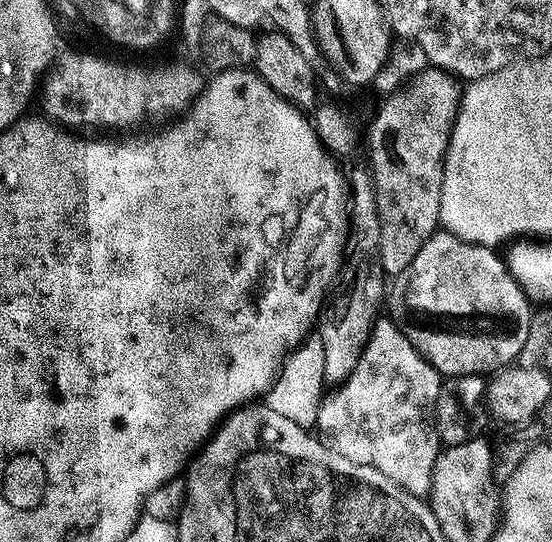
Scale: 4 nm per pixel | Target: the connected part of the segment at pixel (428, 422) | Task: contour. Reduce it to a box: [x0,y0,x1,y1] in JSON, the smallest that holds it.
[316,319,443,498]

